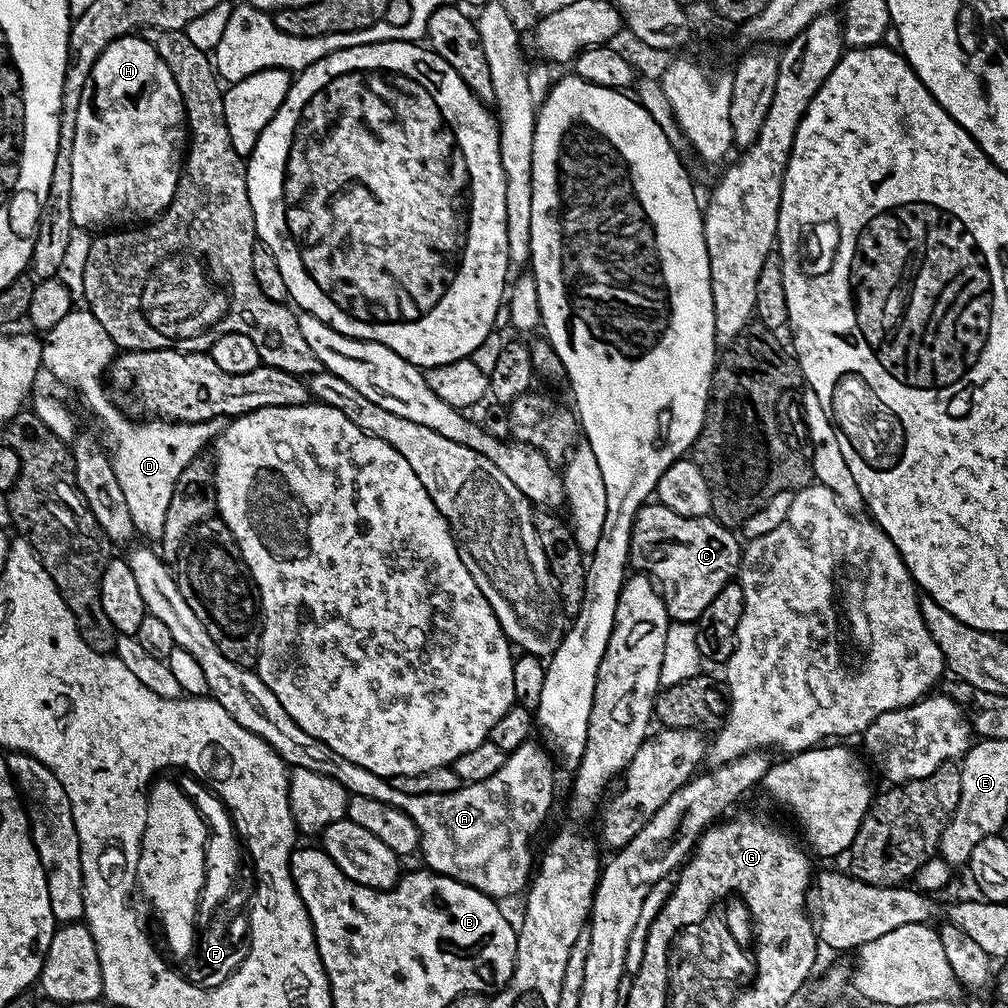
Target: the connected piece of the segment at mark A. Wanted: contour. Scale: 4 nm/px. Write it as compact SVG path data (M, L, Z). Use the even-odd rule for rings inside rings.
M136 548L126 556L130 570L134 570L134 579L138 581L138 591L142 594L147 615L158 618L158 622L163 622L169 628L170 635L174 637L176 647L186 650L186 654L192 655L197 660L198 666L202 666L202 670L206 673L208 696L218 701L222 710L226 710L226 714L230 714L230 718L234 718L238 726L250 730L250 734L258 734L258 738L265 740L282 757L285 764L314 770L314 774L326 774L326 778L334 778L334 782L338 782L353 796L378 798L378 802L386 802L405 812L420 831L419 855L424 855L424 860L428 863L425 865L439 876L454 878L493 898L516 895L519 897L527 889L534 872L532 835L543 826L544 819L552 808L552 799L556 796L557 769L554 767L550 752L548 757L547 750L542 745L536 744L537 742L518 746L518 750L507 753L505 764L496 774L492 774L485 781L465 783L457 792L450 794L418 794L411 790L403 792L402 789L395 788L392 785L395 783L389 777L374 774L350 762L350 758L342 758L342 754L334 754L334 750L318 742L318 738L310 738L310 734L306 734L306 730L302 730L302 726L298 726L298 722L294 722L294 718L286 714L282 702L274 698L274 690L270 690L270 686L262 682L257 672L252 668L243 668L238 662L226 658L226 654L218 650L218 642L214 642L214 638L210 638L210 634L206 631L206 626L202 626L198 614L194 614L194 610L190 610L189 604L186 603L186 598L182 598L182 590L176 585L173 569L169 565L167 568L163 564L165 561L161 553L156 552L151 552L148 548Z

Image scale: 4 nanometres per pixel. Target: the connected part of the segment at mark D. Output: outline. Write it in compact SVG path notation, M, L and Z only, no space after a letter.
M74 308L70 314L52 327L43 335L41 344L43 346L41 367L47 370L64 384L68 384L84 396L89 408L98 416L99 420L108 428L109 432L117 439L116 448L112 450L115 474L118 477L118 484L122 488L122 494L129 503L130 516L134 519L136 531L152 539L159 541L165 530L165 520L167 507L176 489L178 478L181 477L182 470L197 459L206 444L214 442L217 437L226 432L232 418L228 415L215 415L214 418L206 422L182 423L180 421L169 421L163 418L150 418L144 424L127 424L123 414L111 404L104 391L102 391L102 374L107 373L111 363L115 360L118 349L112 342L109 334L103 329L102 324L94 318L94 314L87 308Z

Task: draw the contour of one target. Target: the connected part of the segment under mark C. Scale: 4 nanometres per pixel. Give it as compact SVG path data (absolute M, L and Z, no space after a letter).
M645 502L632 527L628 559L633 569L652 577L664 598L669 621L691 624L699 621L718 590L733 583L742 555L736 536L733 529L722 526L711 515L679 516L665 504Z

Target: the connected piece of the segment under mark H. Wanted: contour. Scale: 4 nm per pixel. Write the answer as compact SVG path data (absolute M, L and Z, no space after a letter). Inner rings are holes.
M139 34L123 36L114 42L110 42L110 46L106 46L106 50L102 50L98 62L94 62L92 79L89 80L86 95L82 98L82 106L78 106L78 126L74 130L74 146L70 158L70 214L72 215L73 225L85 230L93 230L92 228L98 228L96 230L116 230L121 226L140 226L145 222L155 220L157 216L161 216L170 206L180 181L182 149L186 144L186 132L181 127L184 123L183 96L179 93L178 85L170 72L169 66L166 66L166 62L159 57L155 46L148 41L144 41Z

